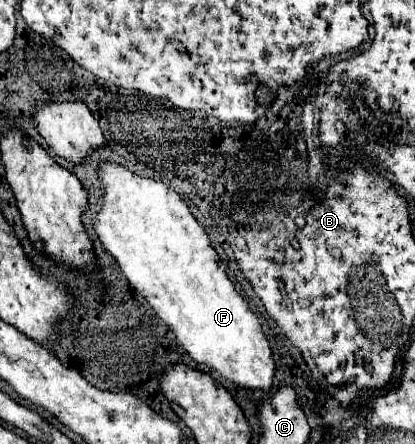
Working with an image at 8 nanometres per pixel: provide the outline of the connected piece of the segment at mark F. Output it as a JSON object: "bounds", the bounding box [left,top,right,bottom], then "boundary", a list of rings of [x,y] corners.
{"bounds":[93,160,275,392],"boundary":[[[101,160],[97,164],[97,178],[101,190],[101,210],[93,220],[93,228],[103,248],[121,266],[129,284],[151,304],[157,316],[171,326],[179,344],[197,364],[211,368],[235,386],[263,392],[271,390],[275,362],[263,326],[231,284],[219,254],[213,250],[203,226],[193,218],[181,196],[177,196],[167,184],[141,178],[111,160]]]}

